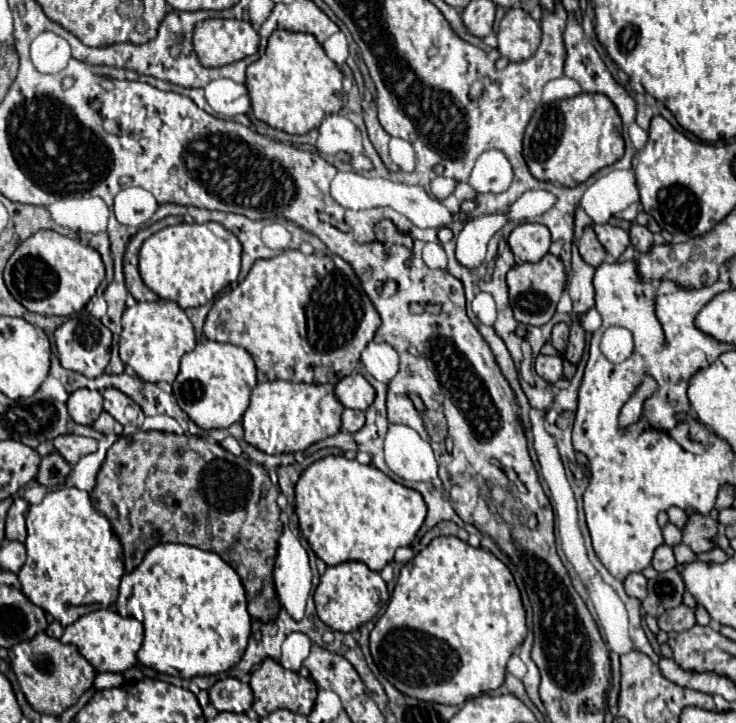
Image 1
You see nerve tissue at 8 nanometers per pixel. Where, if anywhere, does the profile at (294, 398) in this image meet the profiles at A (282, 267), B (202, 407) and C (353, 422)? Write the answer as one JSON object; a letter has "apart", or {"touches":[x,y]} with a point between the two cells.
{"A":{"touches":[296,382]},"B":{"touches":[249,401]},"C":{"touches":[340,418]}}

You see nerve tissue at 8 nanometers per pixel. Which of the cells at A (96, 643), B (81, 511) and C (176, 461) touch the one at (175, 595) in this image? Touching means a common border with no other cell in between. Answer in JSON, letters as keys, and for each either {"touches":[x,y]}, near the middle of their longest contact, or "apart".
{"A":{"touches":[142,626]},"B":{"touches":[118,589]},"C":{"touches":[225,562]}}

